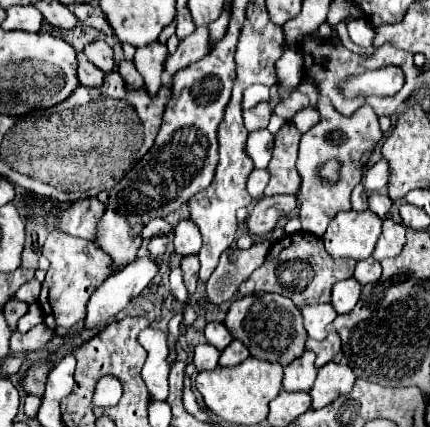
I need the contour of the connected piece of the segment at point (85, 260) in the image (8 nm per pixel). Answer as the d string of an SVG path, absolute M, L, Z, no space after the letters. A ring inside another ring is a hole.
M53 229L43 245L43 255L51 261L51 267L47 271L47 277L43 281L39 305L45 315L45 323L53 329L63 327L69 329L75 323L83 321L87 315L87 301L91 293L115 273L113 259L109 253L99 249L95 243L89 243L87 239L69 237L61 233L59 229Z

